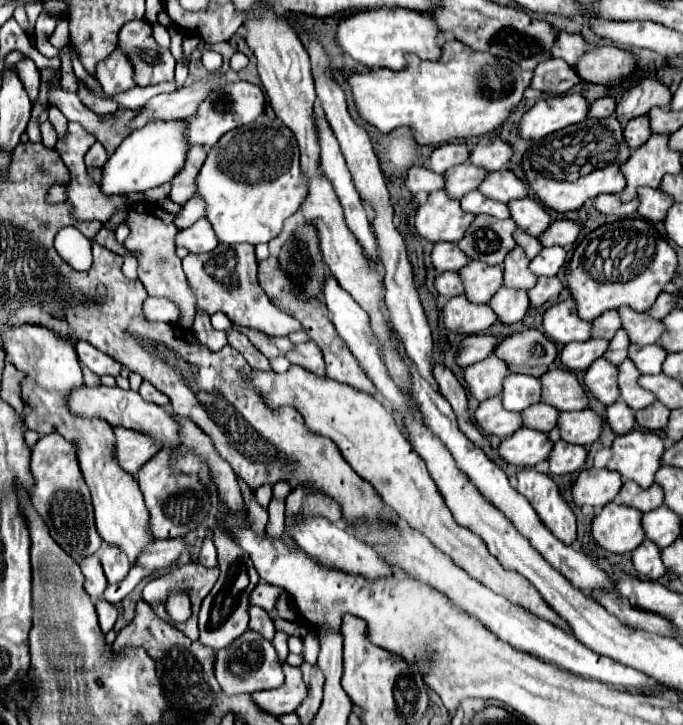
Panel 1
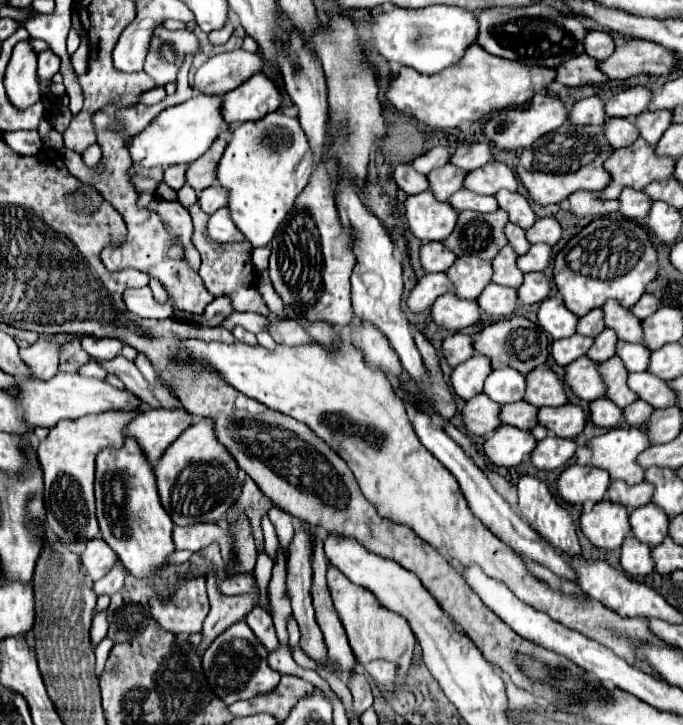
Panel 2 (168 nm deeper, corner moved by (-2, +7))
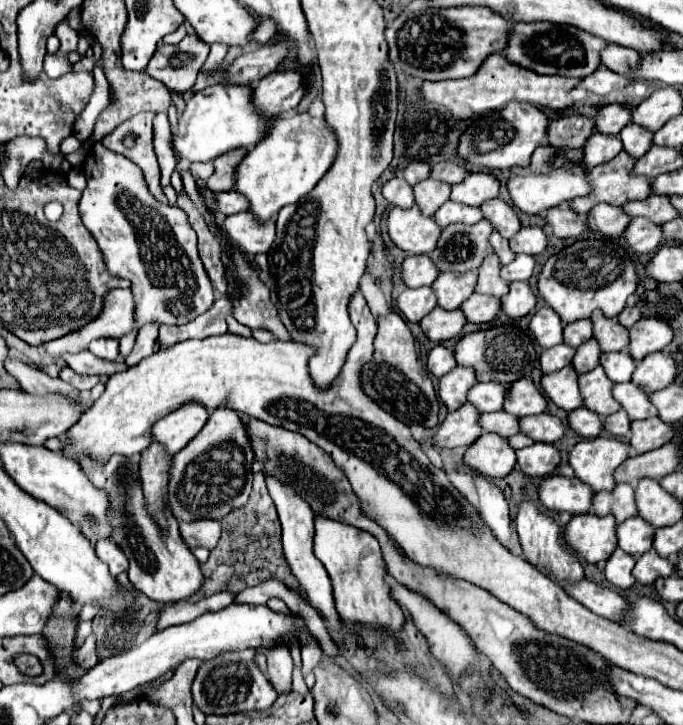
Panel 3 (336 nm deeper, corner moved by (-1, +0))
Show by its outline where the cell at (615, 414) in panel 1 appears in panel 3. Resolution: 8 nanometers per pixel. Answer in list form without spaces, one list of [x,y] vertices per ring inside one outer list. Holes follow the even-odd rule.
[[[579,407],[569,413],[569,425],[577,431],[577,435],[585,439],[593,439],[603,433],[603,419],[597,417],[597,413],[589,413],[589,409],[585,407]]]

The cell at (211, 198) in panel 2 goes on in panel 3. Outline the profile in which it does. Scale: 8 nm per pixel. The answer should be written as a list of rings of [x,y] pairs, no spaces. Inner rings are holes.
[[[233,189],[225,191],[225,193],[217,193],[215,203],[217,203],[217,211],[223,213],[223,215],[233,215],[233,213],[239,213],[239,211],[247,211],[247,199]]]

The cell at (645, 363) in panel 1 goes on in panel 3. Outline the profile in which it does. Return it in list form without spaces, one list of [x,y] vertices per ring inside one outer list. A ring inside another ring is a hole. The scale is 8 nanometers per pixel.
[[[619,351],[619,353],[603,353],[601,365],[605,367],[605,373],[613,383],[623,383],[631,381],[637,361],[633,361],[633,357],[629,357],[627,351]]]

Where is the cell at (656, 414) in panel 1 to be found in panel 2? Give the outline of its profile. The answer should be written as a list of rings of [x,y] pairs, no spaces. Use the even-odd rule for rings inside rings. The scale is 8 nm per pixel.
[[[632,402],[630,406],[626,406],[624,410],[624,422],[628,424],[628,426],[636,426],[636,428],[640,428],[642,424],[646,424],[646,418],[650,418],[650,414],[654,412],[654,410],[650,410],[650,406],[646,406],[646,402]]]

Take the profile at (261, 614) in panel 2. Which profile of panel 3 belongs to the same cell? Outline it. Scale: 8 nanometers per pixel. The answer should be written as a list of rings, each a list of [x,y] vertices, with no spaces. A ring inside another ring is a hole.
[[[267,649],[263,651],[269,665],[269,681],[273,687],[283,693],[291,689],[291,671],[293,671],[293,659],[289,655],[289,649]]]

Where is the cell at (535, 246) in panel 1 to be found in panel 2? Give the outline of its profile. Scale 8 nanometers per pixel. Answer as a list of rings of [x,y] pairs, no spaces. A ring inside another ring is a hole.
[[[508,222],[506,228],[504,228],[504,234],[506,234],[506,238],[508,238],[508,244],[514,248],[514,252],[516,252],[518,256],[526,254],[526,250],[530,248],[530,242],[526,242],[524,230],[522,230],[520,226],[514,226],[514,224]]]

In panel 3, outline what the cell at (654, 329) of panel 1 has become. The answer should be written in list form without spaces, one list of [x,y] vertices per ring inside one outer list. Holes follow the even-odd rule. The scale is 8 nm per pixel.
[[[595,311],[591,321],[593,337],[599,341],[601,351],[625,351],[629,347],[629,329],[625,329],[617,319],[609,319],[601,311]]]

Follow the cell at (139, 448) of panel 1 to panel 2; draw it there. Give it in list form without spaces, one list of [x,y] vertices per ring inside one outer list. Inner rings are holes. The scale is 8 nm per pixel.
[[[184,408],[178,410],[146,410],[128,424],[128,434],[138,440],[144,454],[156,464],[164,450],[194,422],[194,416]]]

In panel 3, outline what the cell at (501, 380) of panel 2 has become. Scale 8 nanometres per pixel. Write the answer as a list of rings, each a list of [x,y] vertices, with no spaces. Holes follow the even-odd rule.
[[[477,383],[471,387],[467,401],[473,403],[481,413],[489,411],[501,411],[505,403],[505,391],[509,391],[509,385],[501,383]]]

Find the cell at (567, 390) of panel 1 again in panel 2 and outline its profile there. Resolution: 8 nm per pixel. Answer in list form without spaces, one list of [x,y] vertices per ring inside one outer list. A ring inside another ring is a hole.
[[[534,368],[526,374],[526,394],[524,400],[536,408],[542,406],[562,406],[566,404],[564,384],[552,370]]]

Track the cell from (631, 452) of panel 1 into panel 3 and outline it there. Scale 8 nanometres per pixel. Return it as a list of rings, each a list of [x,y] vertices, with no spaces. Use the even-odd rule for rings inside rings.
[[[609,437],[585,439],[569,453],[569,465],[583,483],[595,491],[615,489],[613,473],[629,457],[629,443]]]

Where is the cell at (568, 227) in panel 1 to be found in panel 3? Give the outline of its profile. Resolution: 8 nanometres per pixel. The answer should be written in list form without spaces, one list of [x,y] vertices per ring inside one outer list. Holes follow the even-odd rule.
[[[523,227],[513,239],[509,239],[509,243],[515,253],[539,255],[547,247],[547,235],[541,227]]]

